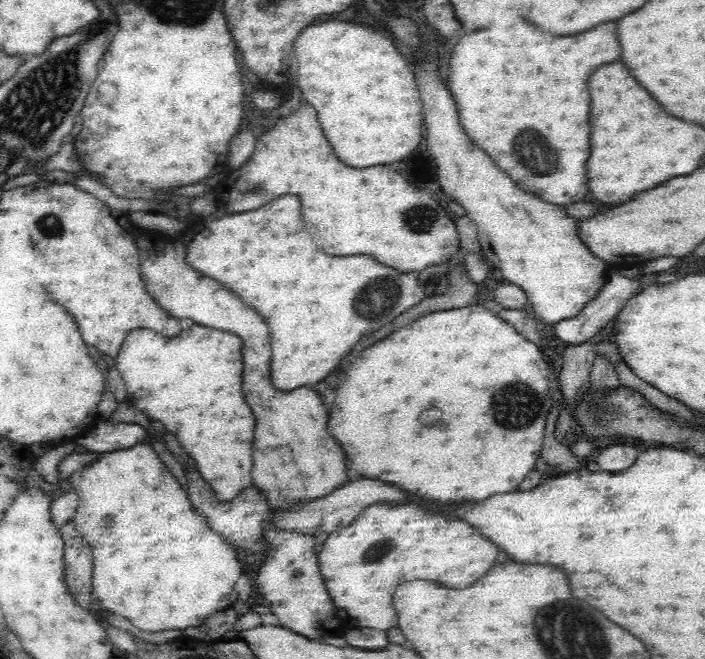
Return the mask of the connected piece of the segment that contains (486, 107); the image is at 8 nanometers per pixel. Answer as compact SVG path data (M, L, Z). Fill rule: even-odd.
M524 22L524 32L524 46L512 42L510 46L500 46L486 36L486 30L464 36L458 42L450 60L448 86L458 100L460 122L466 134L486 154L490 154L490 158L522 190L532 192L532 195L561 207L582 202L588 196L588 186L584 186L584 162L588 162L590 154L590 94L586 88L586 80L600 64L620 58L616 24L606 22L576 36L556 36L552 38L548 52L536 52L538 58L530 56L530 42L534 42L534 26Z

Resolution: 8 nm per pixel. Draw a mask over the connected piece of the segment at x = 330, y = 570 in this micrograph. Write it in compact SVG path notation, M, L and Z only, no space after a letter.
M376 502L376 506L364 508L352 522L352 526L334 530L328 536L320 552L320 570L340 618L350 618L352 624L362 628L366 626L388 630L398 626L398 616L392 610L390 602L396 586L402 580L422 578L440 582L448 588L464 588L486 574L486 570L496 562L496 554L496 546L492 546L492 542L488 542L484 534L476 534L476 530L472 530L468 522L460 522L456 518L440 518L440 514L424 514L420 506L388 506L388 502Z

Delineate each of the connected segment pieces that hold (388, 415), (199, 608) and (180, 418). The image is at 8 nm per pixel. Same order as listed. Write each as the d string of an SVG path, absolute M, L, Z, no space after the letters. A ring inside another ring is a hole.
M482 304L466 305L458 310L434 312L434 314L428 314L424 318L416 320L414 324L410 324L402 330L390 334L388 338L376 342L374 346L366 348L356 358L356 362L340 378L340 384L336 390L338 396L330 410L328 432L342 444L346 458L348 458L348 470L358 472L364 478L390 482L394 486L400 486L400 490L408 490L408 492L420 494L420 498L432 498L438 502L464 502L464 498L468 498L468 502L484 502L484 498L490 498L492 494L504 494L504 492L518 490L520 484L524 482L526 474L530 474L536 468L536 462L540 460L546 420L555 404L548 392L542 392L550 384L548 373L549 369L544 363L538 345L526 340L526 337L518 334L508 322L504 322L496 314L488 312L488 309L483 308ZM432 410L438 410L440 416L438 418L426 416Z
M139 444L129 446L127 449L113 450L112 452L99 453L98 458L90 463L81 471L76 471L68 478L72 484L72 490L76 491L79 497L79 504L73 519L76 531L84 538L94 554L94 592L100 600L100 604L106 610L112 610L120 616L125 616L132 621L134 626L142 630L150 632L160 632L160 630L168 630L168 628L188 628L188 626L200 626L212 613L218 613L218 610L224 610L228 607L232 608L232 602L237 600L238 594L234 590L234 584L242 574L243 562L236 555L236 550L217 534L214 530L208 528L206 520L200 518L200 514L196 514L196 510L192 508L186 490L180 486L180 482L176 480L176 476L172 476L172 472L164 466L164 462L158 458L158 454L152 450L152 446Z
M196 324L176 338L162 338L154 330L134 330L128 334L116 358L116 368L122 372L126 382L126 398L144 414L160 420L170 432L180 438L180 444L194 458L200 474L208 480L209 488L216 493L216 500L234 502L252 484L252 438L256 420L248 402L244 400L240 386L240 370L244 370L244 362L240 362L242 342L230 334L232 333Z

